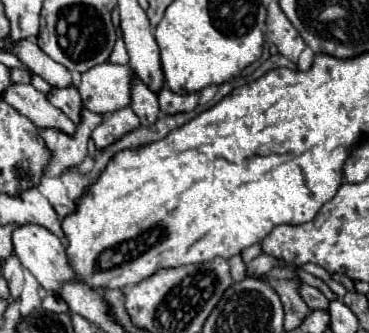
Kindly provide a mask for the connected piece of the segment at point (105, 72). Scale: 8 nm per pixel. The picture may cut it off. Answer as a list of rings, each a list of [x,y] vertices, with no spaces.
[[[99,64],[81,76],[79,94],[83,106],[97,114],[111,114],[131,104],[135,72],[121,64]]]

